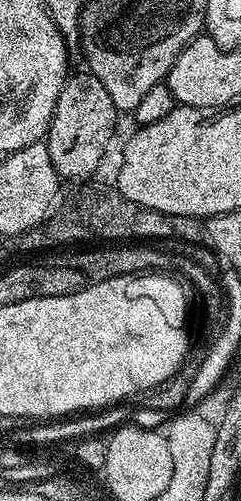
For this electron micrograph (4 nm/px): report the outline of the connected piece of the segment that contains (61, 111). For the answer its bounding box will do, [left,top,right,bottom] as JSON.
[45,72,116,180]

